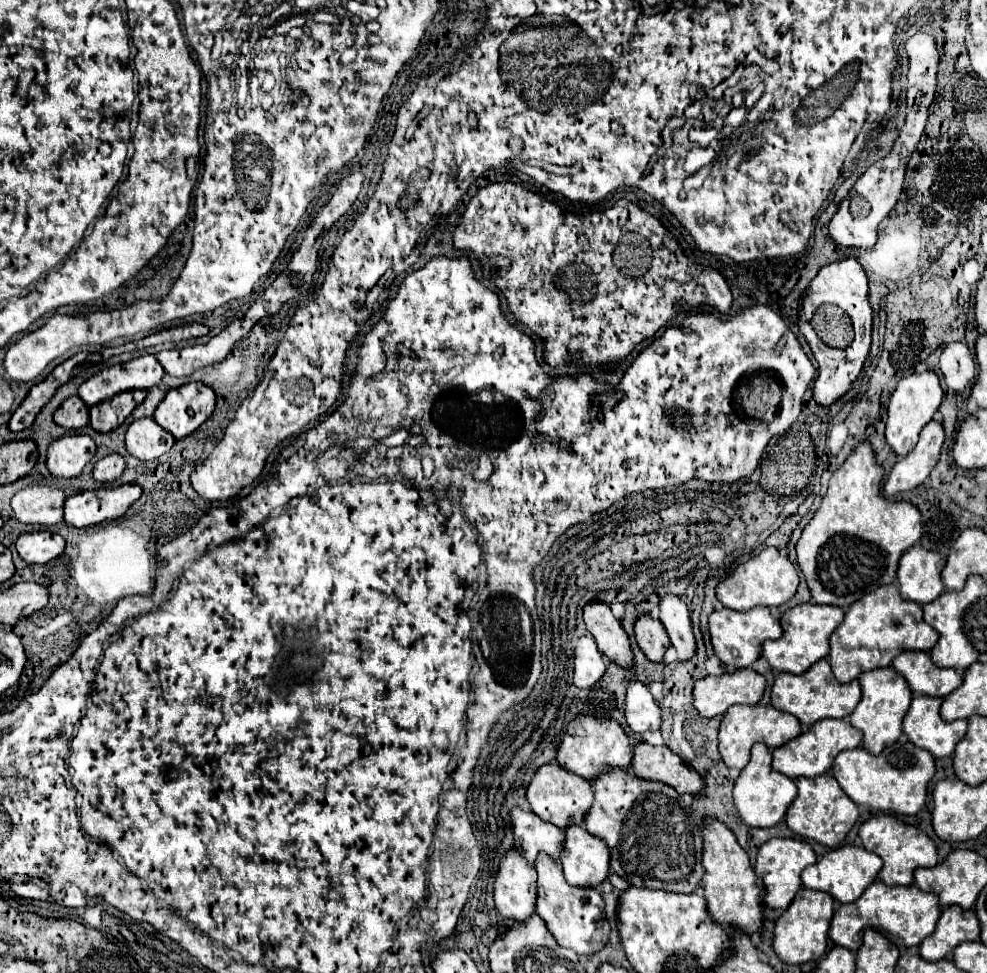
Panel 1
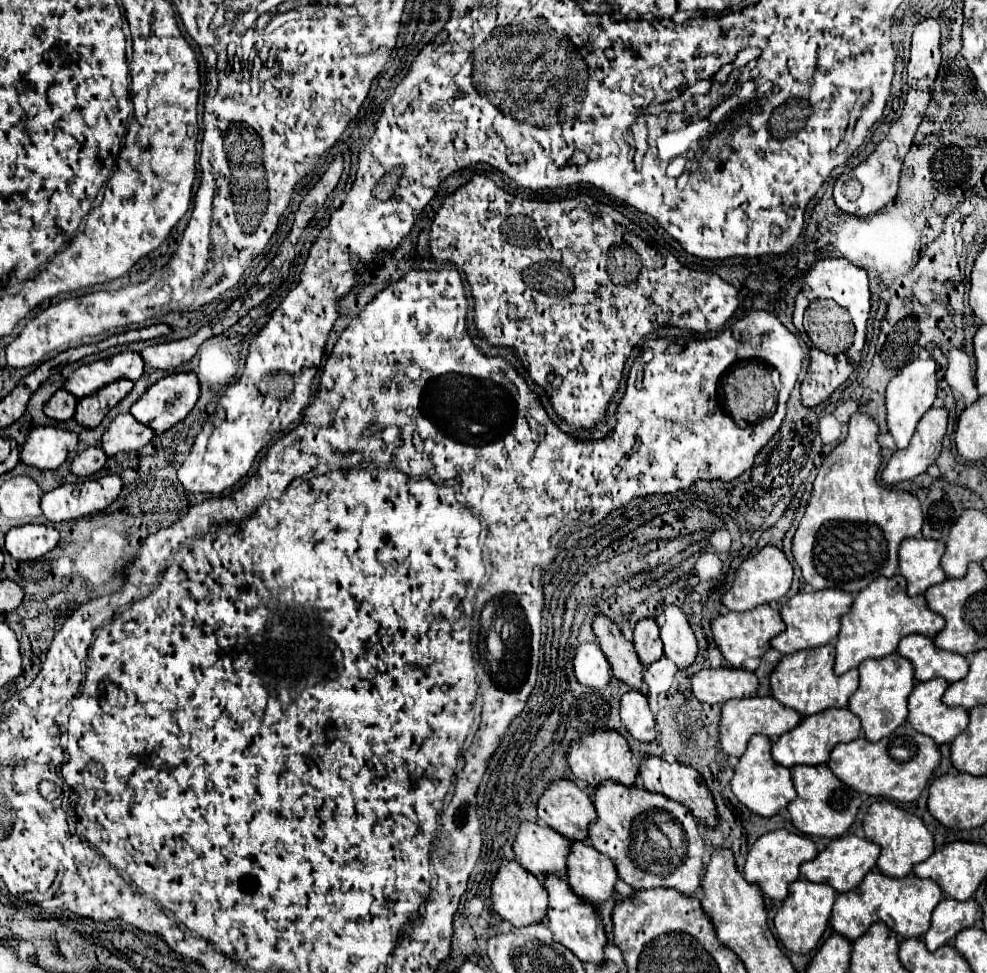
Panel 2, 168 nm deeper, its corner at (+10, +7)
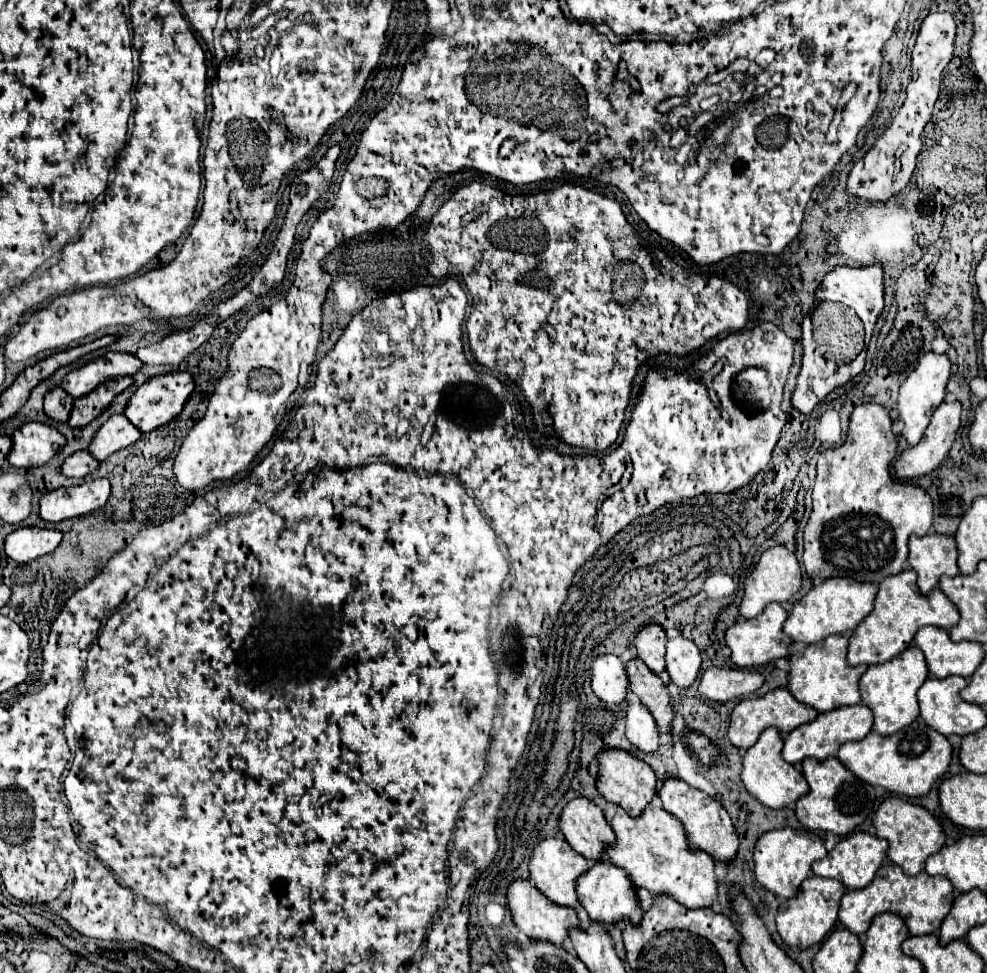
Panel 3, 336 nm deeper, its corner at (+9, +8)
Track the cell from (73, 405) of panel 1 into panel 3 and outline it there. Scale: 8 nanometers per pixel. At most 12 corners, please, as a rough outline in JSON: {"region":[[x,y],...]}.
{"region":[[62,387],[48,391],[44,413],[64,423],[74,399]]}

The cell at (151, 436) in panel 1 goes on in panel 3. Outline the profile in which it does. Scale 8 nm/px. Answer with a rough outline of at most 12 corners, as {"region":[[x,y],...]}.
{"region":[[112,415],[88,445],[96,461],[136,443],[140,431]]}

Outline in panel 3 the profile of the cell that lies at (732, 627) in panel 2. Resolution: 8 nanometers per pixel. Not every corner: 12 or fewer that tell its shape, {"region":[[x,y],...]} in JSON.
{"region":[[772,603],[726,631],[742,669],[788,657],[788,611]]}

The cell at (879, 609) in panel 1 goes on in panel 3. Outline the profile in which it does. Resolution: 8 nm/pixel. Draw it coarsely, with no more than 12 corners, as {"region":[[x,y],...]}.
{"region":[[912,569],[880,581],[850,637],[850,665],[886,663],[926,625],[952,629],[958,607],[920,593]]}

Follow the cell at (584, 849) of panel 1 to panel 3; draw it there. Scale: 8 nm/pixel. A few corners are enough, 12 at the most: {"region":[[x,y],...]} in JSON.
{"region":[[608,861],[578,877],[590,921],[642,921],[636,887]]}

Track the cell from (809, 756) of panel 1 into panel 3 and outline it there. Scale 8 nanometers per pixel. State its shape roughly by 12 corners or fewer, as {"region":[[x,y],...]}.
{"region":[[862,703],[820,713],[784,737],[792,765],[826,759],[864,739],[874,715]]}

